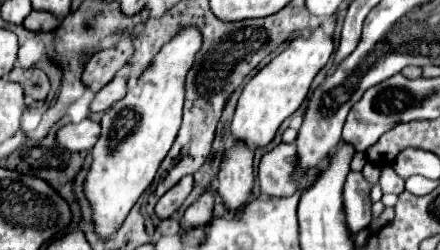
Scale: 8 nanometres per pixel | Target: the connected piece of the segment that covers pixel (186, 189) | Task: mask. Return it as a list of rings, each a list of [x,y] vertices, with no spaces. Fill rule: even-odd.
[[[184,176],[176,186],[172,186],[156,204],[156,216],[158,218],[168,218],[172,212],[176,212],[182,202],[188,198],[188,194],[192,192],[192,184],[194,178],[192,176]]]

